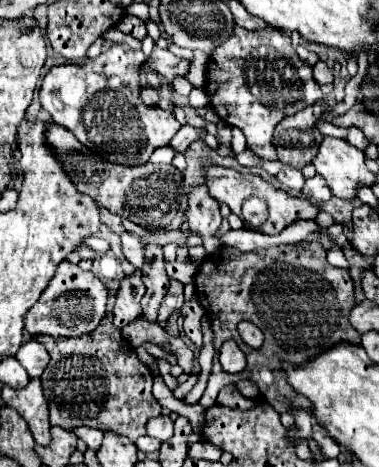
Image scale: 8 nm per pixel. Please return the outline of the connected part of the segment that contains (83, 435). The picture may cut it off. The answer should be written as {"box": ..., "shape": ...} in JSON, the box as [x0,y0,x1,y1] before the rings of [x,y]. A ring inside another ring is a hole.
{"box":[75,426,103,450],"shape":[[[81,426],[81,428],[75,430],[75,434],[77,434],[77,438],[81,438],[83,442],[87,442],[87,446],[89,446],[91,450],[99,450],[99,448],[101,448],[101,442],[103,442],[103,432],[101,432],[101,430]]]}

